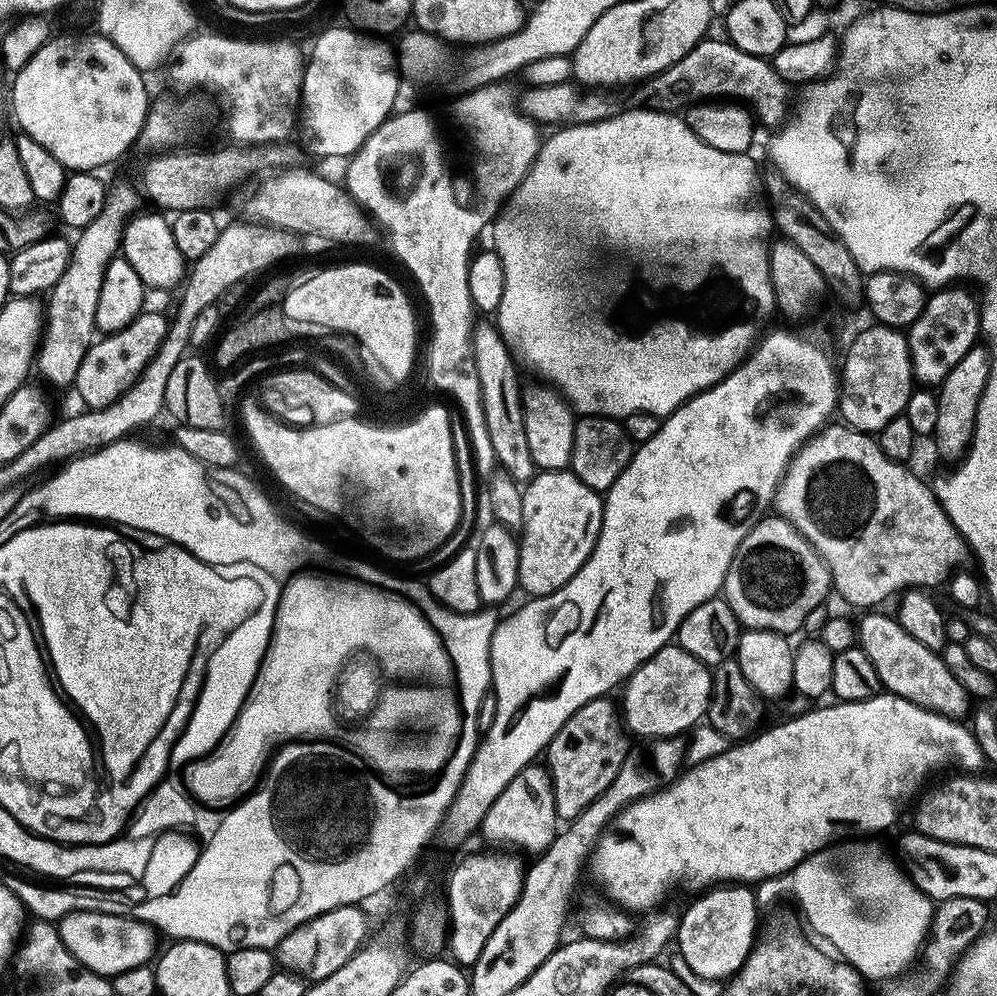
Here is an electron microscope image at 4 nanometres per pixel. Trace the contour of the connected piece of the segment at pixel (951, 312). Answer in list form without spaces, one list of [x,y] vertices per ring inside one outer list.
[[[952,286],[947,290],[933,291],[924,301],[922,314],[918,314],[906,329],[908,354],[917,385],[939,386],[946,374],[950,374],[950,370],[954,370],[954,366],[958,366],[958,362],[962,362],[964,355],[977,343],[980,324],[978,304],[960,288],[963,287]]]

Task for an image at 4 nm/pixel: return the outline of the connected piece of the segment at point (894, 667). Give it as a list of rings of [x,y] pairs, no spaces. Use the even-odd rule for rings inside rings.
[[[880,610],[869,611],[858,622],[858,644],[864,653],[874,662],[874,670],[878,670],[881,685],[891,695],[901,696],[918,706],[928,708],[939,716],[964,718],[969,715],[968,692],[954,678],[954,674],[944,664],[943,655],[930,651],[918,638],[910,638],[900,625],[899,619],[883,616]]]

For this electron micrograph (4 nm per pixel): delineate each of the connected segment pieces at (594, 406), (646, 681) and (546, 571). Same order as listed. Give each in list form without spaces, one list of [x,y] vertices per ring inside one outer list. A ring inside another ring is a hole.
[[[633,107],[631,111],[620,112],[609,120],[596,118],[591,124],[561,127],[553,131],[556,133],[545,144],[543,141],[539,145],[524,180],[511,192],[490,224],[491,247],[504,267],[502,302],[494,320],[515,355],[521,361],[524,359],[538,375],[545,376],[548,384],[577,413],[623,418],[635,412],[648,412],[666,418],[692,396],[713,388],[740,367],[761,339],[764,323],[774,316],[776,295],[768,257],[774,236],[774,216],[770,204],[764,201],[760,172],[751,155],[728,153],[708,145],[687,125],[683,115],[671,116],[673,113],[668,110],[642,107]]]
[[[669,642],[628,677],[622,691],[622,718],[633,733],[636,731],[647,738],[679,735],[705,719],[708,702],[712,699],[712,672],[709,665],[680,647],[679,643]]]
[[[571,470],[550,472],[537,471],[531,480],[522,488],[522,522],[524,527],[518,536],[520,546],[520,561],[518,562],[518,584],[525,588],[529,597],[549,596],[554,590],[558,590],[586,562],[586,558],[592,552],[596,544],[596,537],[600,535],[602,518],[604,517],[604,501],[601,493],[596,492],[586,482],[578,479]]]

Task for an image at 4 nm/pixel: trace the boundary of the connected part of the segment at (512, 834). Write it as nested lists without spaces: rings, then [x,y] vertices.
[[[533,762],[528,764],[498,794],[498,798],[490,806],[482,825],[485,832],[492,840],[501,840],[501,845],[517,844],[531,854],[543,854],[558,835],[558,817],[556,814],[556,799],[552,789],[552,773],[543,763]]]

